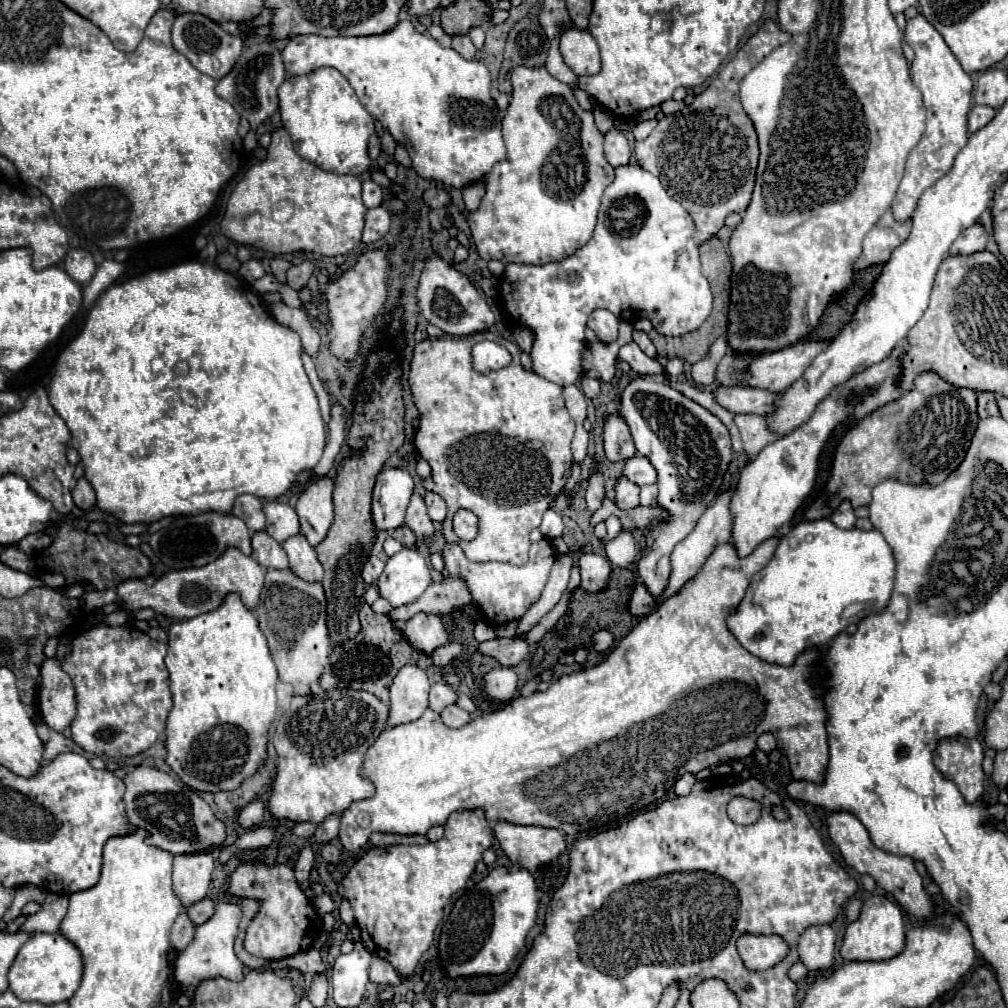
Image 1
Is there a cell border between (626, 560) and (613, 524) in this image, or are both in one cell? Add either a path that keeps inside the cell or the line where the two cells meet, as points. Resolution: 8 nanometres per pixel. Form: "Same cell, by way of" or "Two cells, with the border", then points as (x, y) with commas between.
Two cells, with the border (605, 546), (607, 543), (609, 543), (609, 541), (616, 539), (620, 535), (620, 532), (622, 530)

